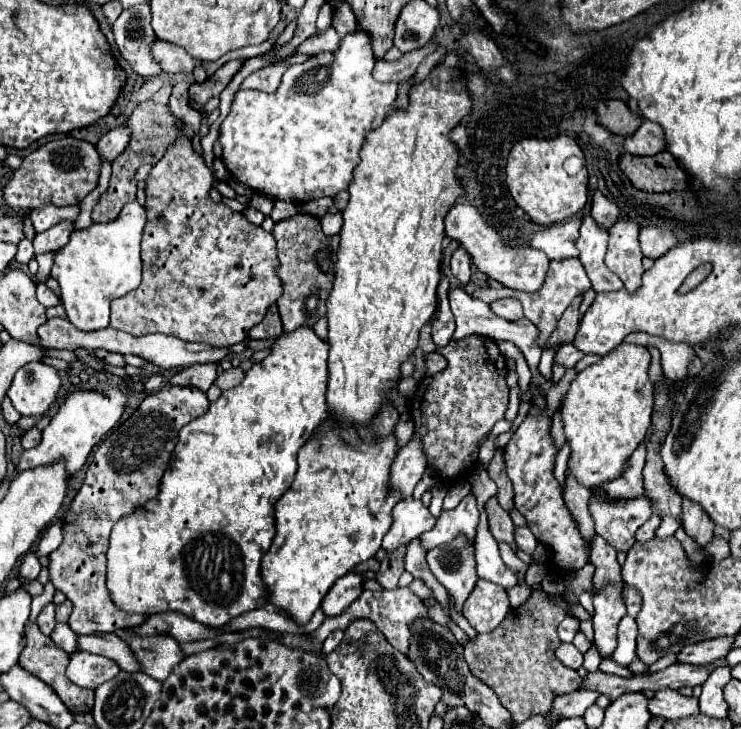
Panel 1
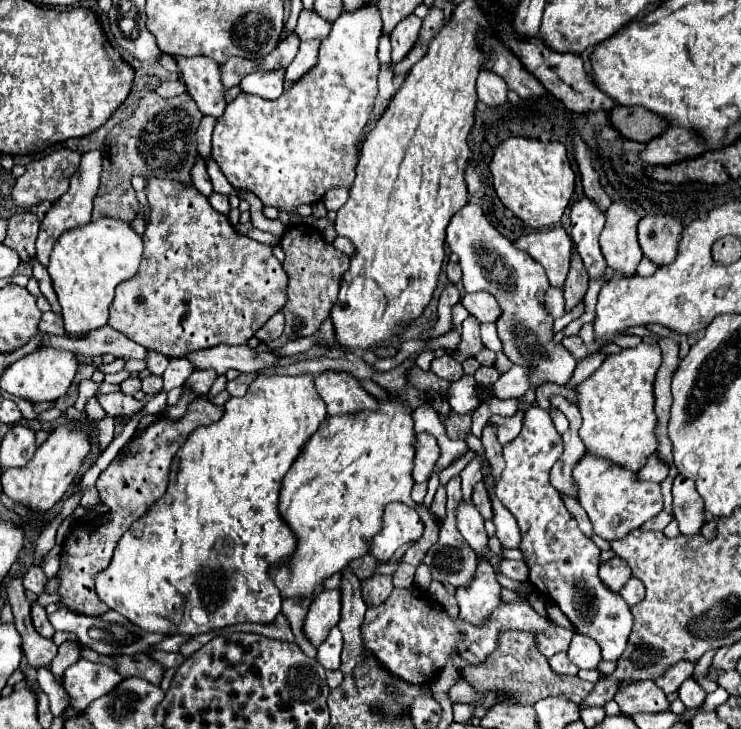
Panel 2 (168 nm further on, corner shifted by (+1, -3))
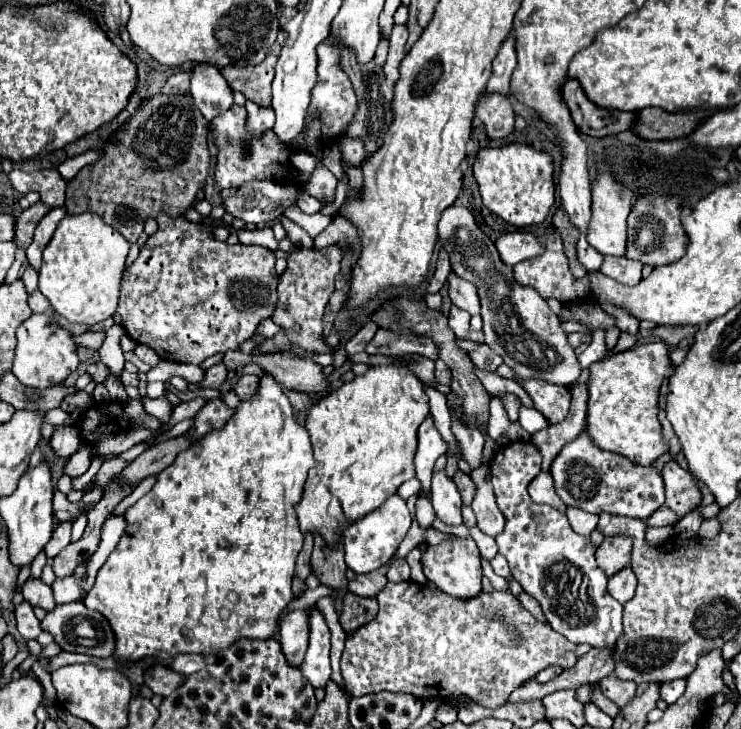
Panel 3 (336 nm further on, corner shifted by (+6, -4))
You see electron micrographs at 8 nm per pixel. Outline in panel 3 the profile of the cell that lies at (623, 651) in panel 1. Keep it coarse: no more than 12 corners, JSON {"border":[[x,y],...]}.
{"border":[[532,442],[490,462],[512,578],[574,644],[612,648],[622,604],[596,546],[526,488]]}

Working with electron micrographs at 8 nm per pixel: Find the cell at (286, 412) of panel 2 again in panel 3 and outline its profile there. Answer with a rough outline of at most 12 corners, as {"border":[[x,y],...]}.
{"border":[[270,374],[126,510],[122,664],[276,638],[308,432]]}

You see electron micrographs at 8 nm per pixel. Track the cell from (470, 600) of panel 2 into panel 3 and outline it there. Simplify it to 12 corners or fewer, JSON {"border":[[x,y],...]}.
{"border":[[448,538],[422,554],[424,576],[454,598],[482,592],[472,538]]}

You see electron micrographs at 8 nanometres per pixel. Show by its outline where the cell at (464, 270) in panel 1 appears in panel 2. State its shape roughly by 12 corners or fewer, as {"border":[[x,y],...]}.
{"border":[[451,253],[447,261],[447,277],[451,283],[461,281],[457,257]]}

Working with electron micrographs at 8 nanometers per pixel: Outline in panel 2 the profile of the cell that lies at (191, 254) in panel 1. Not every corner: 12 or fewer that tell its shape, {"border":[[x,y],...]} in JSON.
{"border":[[149,177],[109,325],[167,357],[243,345],[287,301],[269,245]]}

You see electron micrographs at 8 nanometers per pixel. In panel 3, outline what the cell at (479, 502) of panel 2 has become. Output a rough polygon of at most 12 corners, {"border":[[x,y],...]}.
{"border":[[458,470],[454,484],[462,502],[470,504],[474,498],[472,478]]}

